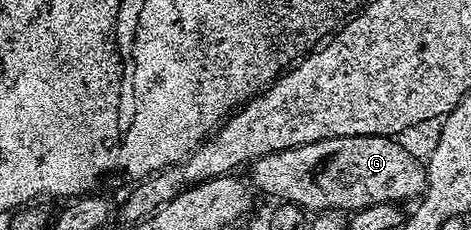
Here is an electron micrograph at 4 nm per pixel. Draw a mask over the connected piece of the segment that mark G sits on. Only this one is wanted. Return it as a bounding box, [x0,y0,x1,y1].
[248,134,425,212]

